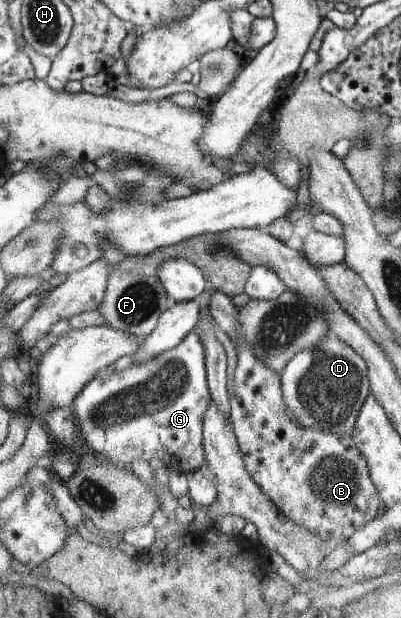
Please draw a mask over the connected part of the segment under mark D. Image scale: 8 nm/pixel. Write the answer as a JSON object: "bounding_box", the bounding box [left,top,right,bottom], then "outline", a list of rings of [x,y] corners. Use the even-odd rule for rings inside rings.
{"bounding_box":[282,337,371,433],"outline":[[[327,337],[321,349],[298,353],[282,371],[283,399],[291,417],[300,425],[315,431],[353,433],[358,413],[371,393],[368,363],[339,337]],[[359,387],[359,401],[357,401]],[[355,411],[355,413],[353,413]]]}

